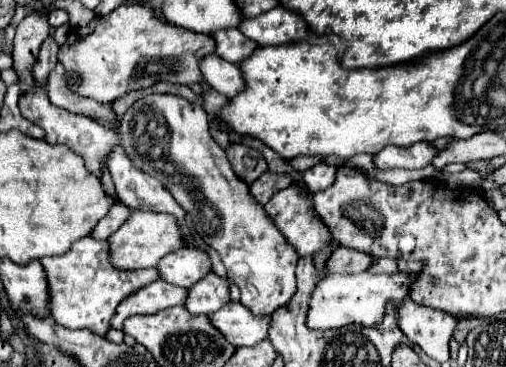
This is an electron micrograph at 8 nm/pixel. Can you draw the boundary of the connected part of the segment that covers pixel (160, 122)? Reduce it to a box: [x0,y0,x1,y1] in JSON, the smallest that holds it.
[119,93,299,315]

